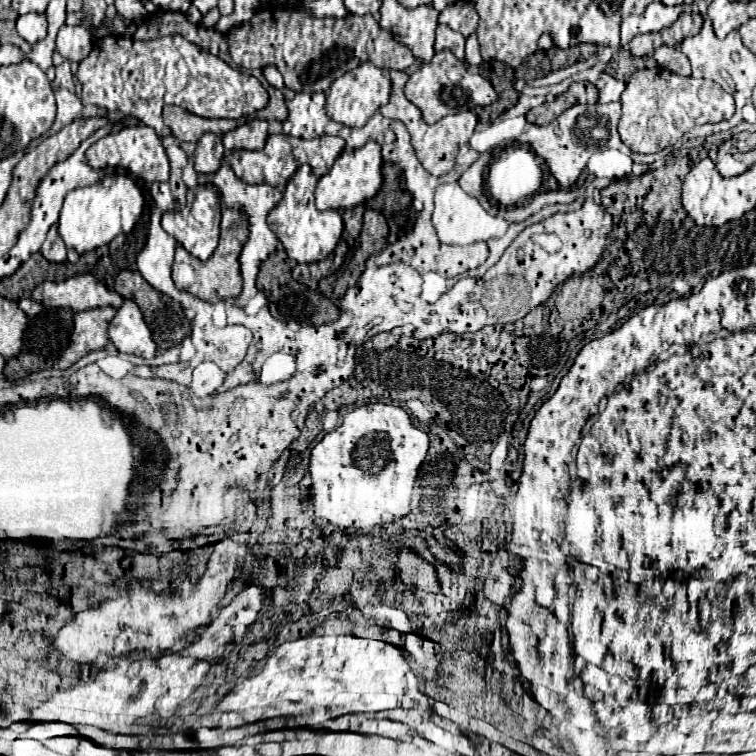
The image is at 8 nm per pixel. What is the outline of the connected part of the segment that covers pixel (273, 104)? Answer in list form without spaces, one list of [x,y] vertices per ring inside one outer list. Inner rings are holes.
[[[253,69],[249,72],[254,77],[259,77],[259,81],[263,83],[263,87],[269,91],[269,105],[263,109],[263,111],[259,111],[259,119],[265,119],[265,121],[269,121],[269,119],[277,119],[277,121],[285,121],[287,119],[287,105],[285,105],[285,97],[283,97],[283,93],[277,89],[277,93],[275,93],[275,89],[271,87],[271,85],[266,81],[263,76],[262,69]]]

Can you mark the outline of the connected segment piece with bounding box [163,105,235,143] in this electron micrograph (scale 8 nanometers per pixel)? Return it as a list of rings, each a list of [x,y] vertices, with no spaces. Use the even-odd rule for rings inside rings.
[[[177,105],[163,107],[163,117],[165,117],[165,125],[171,129],[171,133],[179,141],[197,143],[203,133],[223,135],[223,133],[235,129],[235,123],[231,119],[203,119],[189,111],[177,109]]]

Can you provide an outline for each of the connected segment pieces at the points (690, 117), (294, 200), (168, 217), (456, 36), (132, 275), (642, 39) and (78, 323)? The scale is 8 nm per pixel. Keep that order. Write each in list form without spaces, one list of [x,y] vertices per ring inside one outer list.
[[[663,67],[633,73],[621,95],[621,103],[623,117],[619,121],[619,135],[633,153],[657,153],[673,145],[695,125],[731,119],[735,113],[733,97],[715,81],[681,77]]]
[[[301,165],[299,171],[289,179],[281,203],[269,213],[267,223],[271,231],[283,243],[289,259],[297,263],[315,263],[323,261],[339,243],[343,233],[343,219],[339,211],[319,211],[315,207],[315,185],[317,177],[309,165]]]
[[[189,207],[185,211],[167,211],[163,213],[163,229],[179,241],[191,255],[201,261],[207,261],[219,241],[219,217],[209,223],[209,227],[193,227],[189,221]]]
[[[439,25],[436,29],[434,49],[435,52],[449,49],[469,69],[470,65],[465,61],[465,41],[459,32],[451,30],[448,26]]]
[[[127,271],[127,275],[123,275],[123,281],[117,281],[117,291],[121,295],[125,295],[129,299],[129,293],[133,293],[133,301],[139,305],[139,309],[143,311],[145,315],[145,321],[147,325],[151,327],[151,333],[153,333],[153,339],[155,343],[159,345],[161,351],[169,349],[169,347],[175,347],[179,345],[185,337],[191,335],[191,323],[187,321],[181,305],[177,301],[173,301],[169,295],[163,295],[161,291],[155,291],[141,275],[139,271]]]
[[[651,33],[637,35],[637,37],[629,43],[629,49],[631,49],[631,53],[633,53],[633,55],[637,55],[637,57],[653,55],[653,51],[655,51],[655,45],[653,45],[653,35],[651,35]]]
[[[101,307],[101,309],[89,309],[75,315],[75,329],[71,335],[71,343],[65,349],[63,357],[59,359],[59,367],[67,369],[73,363],[77,363],[81,357],[85,357],[91,351],[99,351],[107,345],[107,327],[109,321],[115,317],[117,309],[113,307]]]

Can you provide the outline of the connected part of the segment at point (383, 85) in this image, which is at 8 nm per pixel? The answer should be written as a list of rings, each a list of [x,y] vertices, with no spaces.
[[[367,61],[333,81],[331,89],[327,91],[327,115],[347,127],[363,127],[373,117],[373,113],[377,113],[389,101],[389,95],[391,95],[389,75],[387,73],[383,75],[383,69]]]

